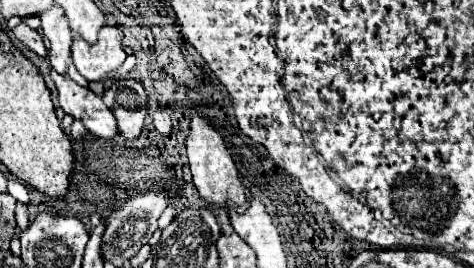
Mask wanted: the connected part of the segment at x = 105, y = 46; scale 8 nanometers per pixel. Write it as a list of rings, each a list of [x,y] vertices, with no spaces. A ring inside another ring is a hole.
[[[108,23],[100,29],[98,41],[94,45],[86,43],[80,35],[74,37],[72,61],[86,81],[100,81],[106,77],[106,73],[118,69],[124,59],[126,53],[122,47],[122,35]]]

